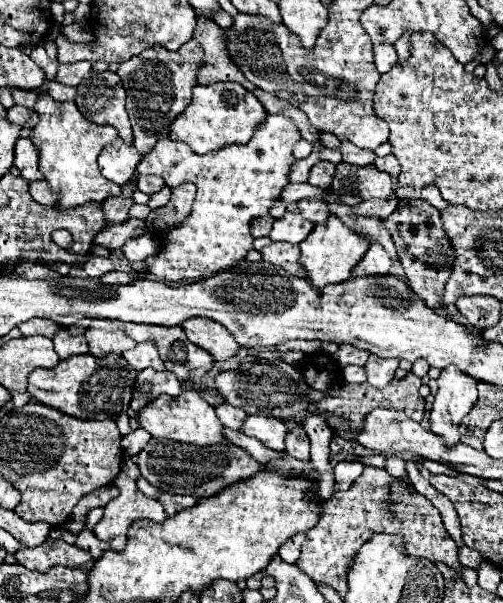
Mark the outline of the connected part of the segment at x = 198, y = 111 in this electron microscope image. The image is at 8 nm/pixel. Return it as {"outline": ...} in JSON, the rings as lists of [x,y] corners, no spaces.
{"outline":[[[213,83],[213,85],[197,85],[193,89],[193,99],[183,113],[177,115],[169,129],[171,141],[187,143],[195,153],[211,153],[223,149],[231,143],[247,143],[253,137],[257,123],[267,117],[263,105],[257,97],[241,87],[239,83]]]}

